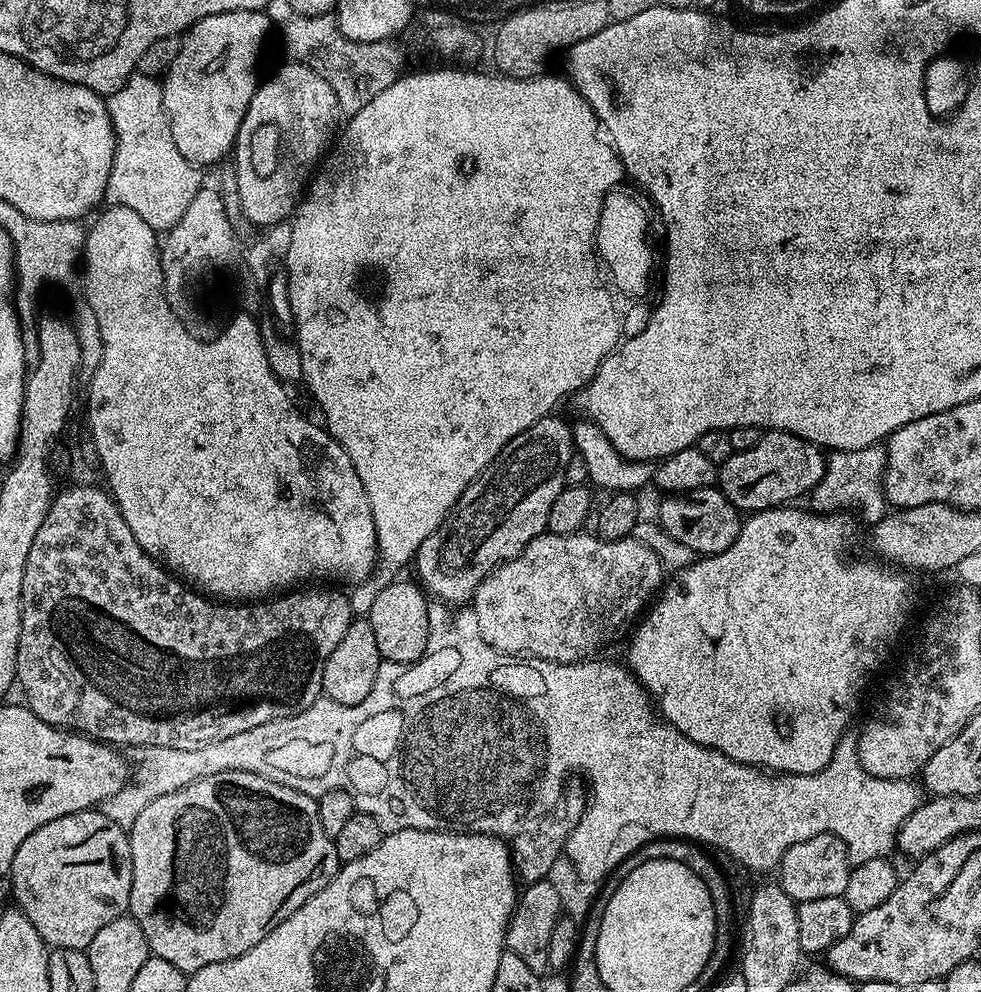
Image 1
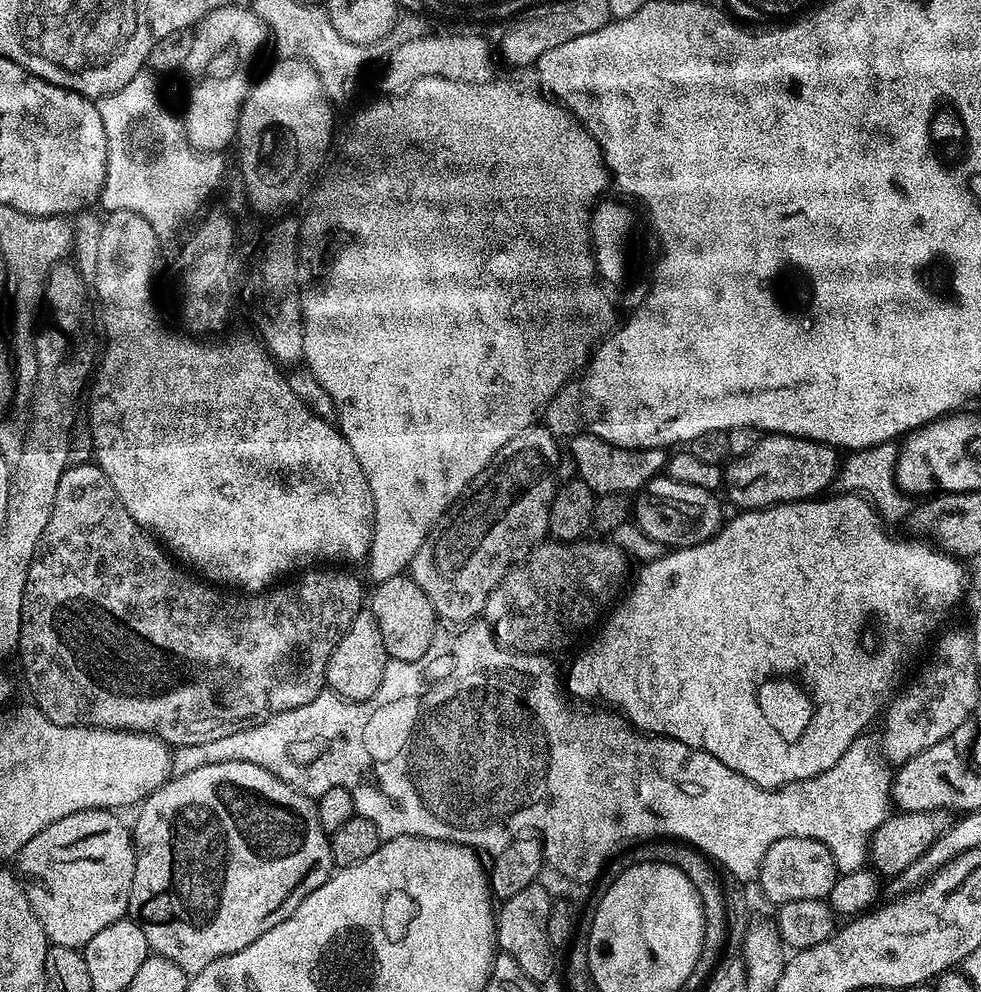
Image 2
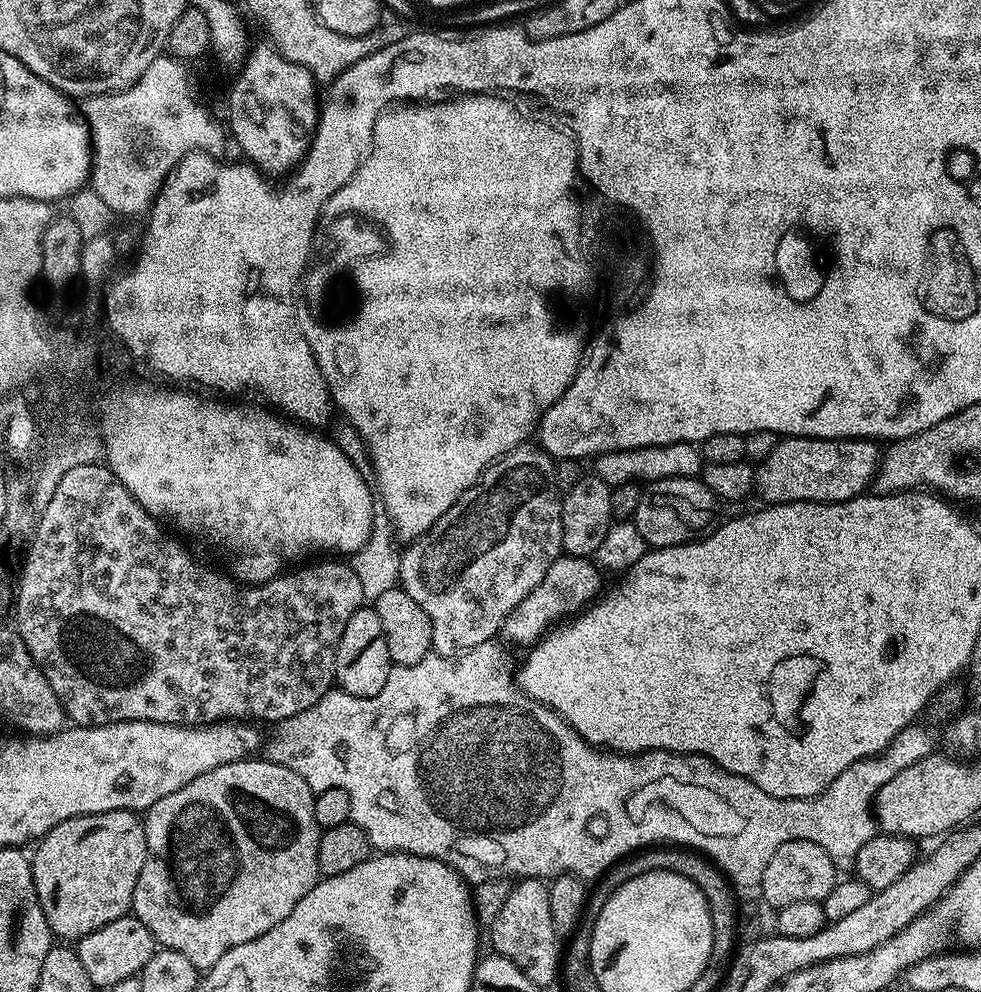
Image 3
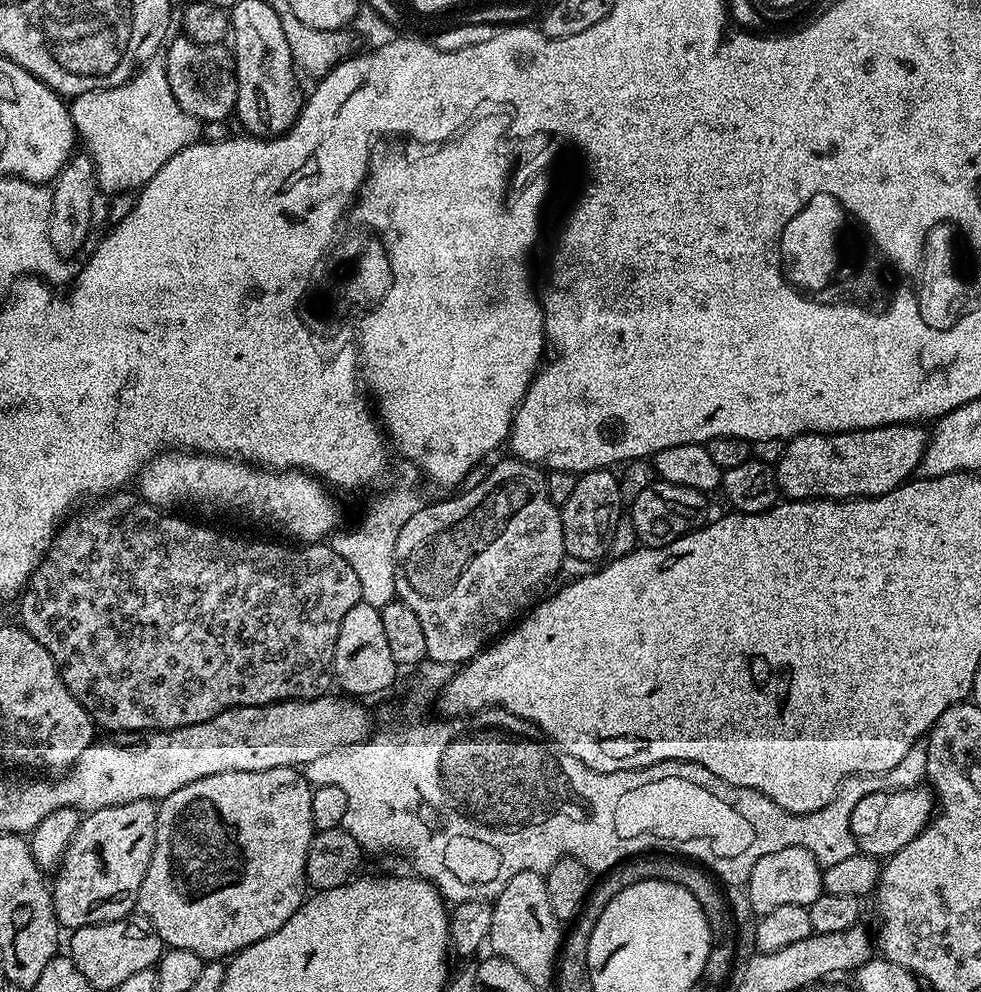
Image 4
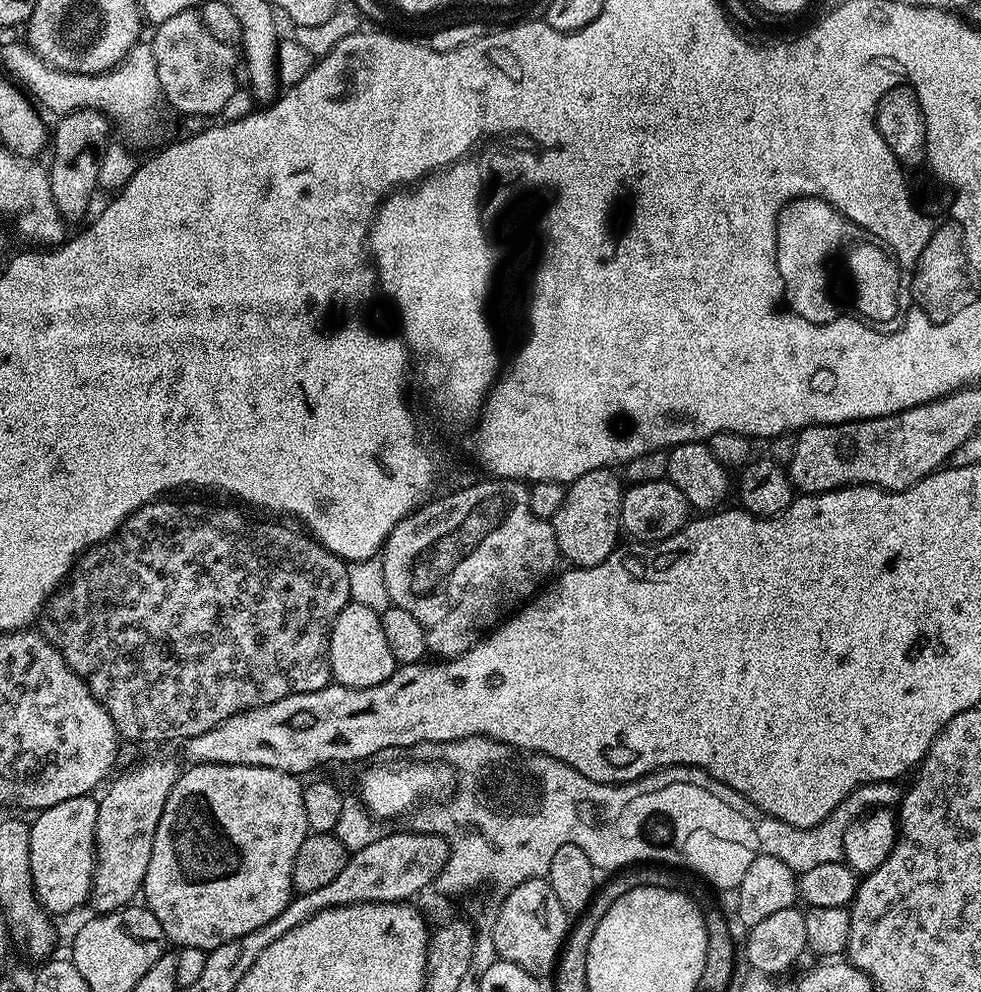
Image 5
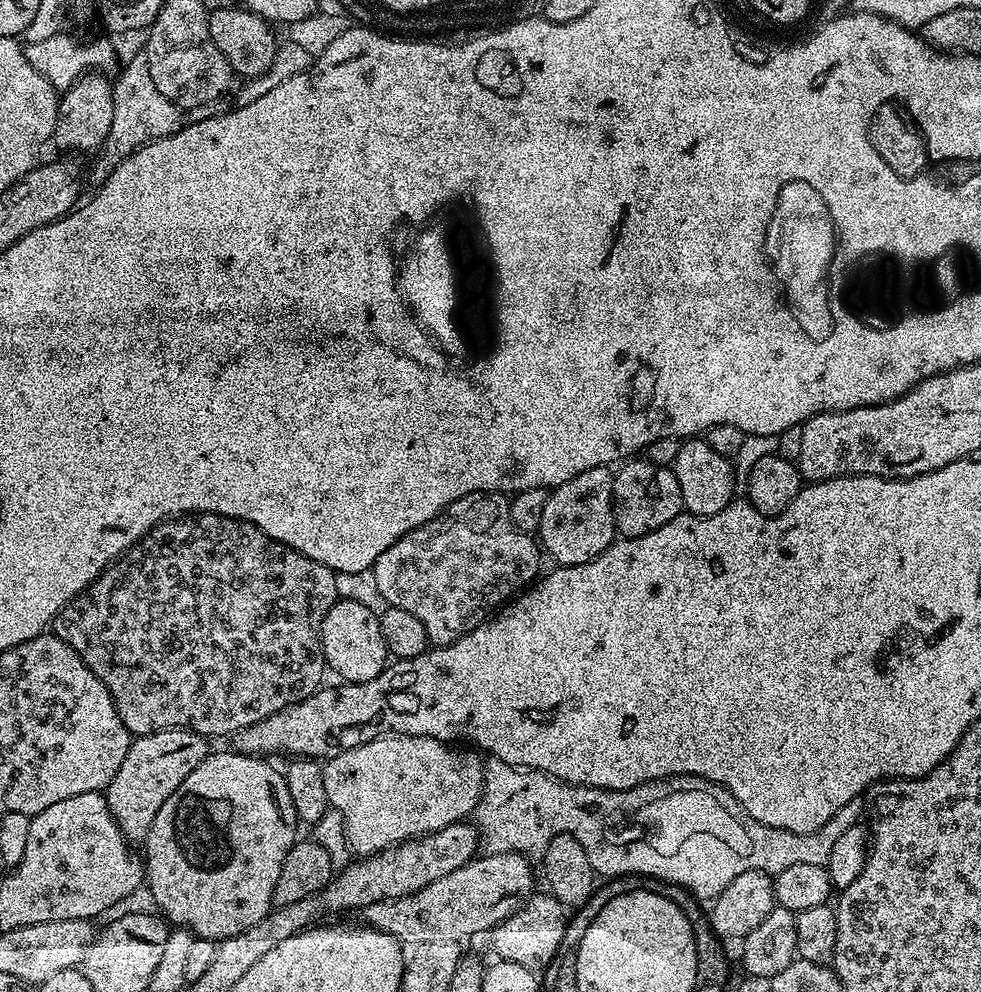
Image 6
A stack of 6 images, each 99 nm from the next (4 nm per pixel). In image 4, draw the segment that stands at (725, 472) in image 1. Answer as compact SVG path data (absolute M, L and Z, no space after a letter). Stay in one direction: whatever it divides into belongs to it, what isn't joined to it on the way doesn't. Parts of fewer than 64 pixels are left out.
M919 423L915 424L883 424L877 428L859 428L853 432L807 432L801 436L793 436L784 445L784 453L779 462L775 464L776 483L781 493L785 492L788 500L855 500L866 496L881 496L890 490L899 488L919 469L920 459L924 456L924 451L928 448L927 431L923 432Z

